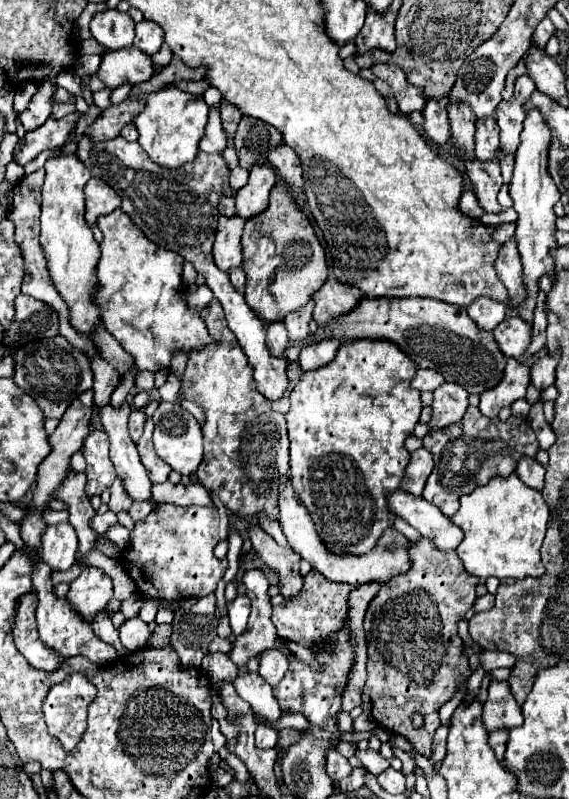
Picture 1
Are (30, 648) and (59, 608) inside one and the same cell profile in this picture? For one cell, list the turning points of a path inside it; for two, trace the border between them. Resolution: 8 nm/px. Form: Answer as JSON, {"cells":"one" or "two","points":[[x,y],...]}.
{"cells":"two","points":[[33,591],[39,599],[35,612],[39,638],[48,649],[54,651],[55,654],[61,655],[63,658]]}

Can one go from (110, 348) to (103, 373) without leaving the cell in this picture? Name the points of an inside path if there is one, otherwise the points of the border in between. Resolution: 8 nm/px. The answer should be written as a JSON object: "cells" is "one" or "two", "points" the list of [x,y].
{"cells":"two","points":[[99,354],[120,374],[119,385],[114,389],[109,404]]}

